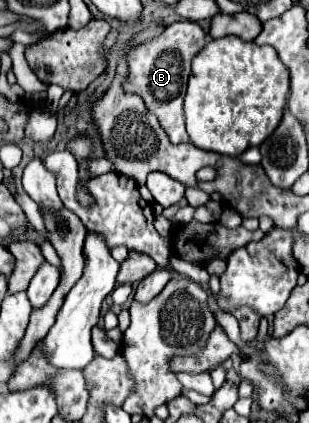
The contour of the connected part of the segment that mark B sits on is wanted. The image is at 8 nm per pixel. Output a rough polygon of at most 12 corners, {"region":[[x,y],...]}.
{"region":[[192,20],[126,54],[138,94],[172,144],[188,140],[184,90],[206,44]]}

